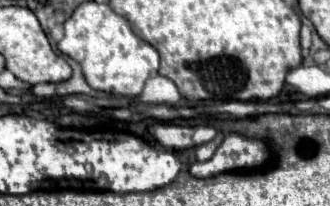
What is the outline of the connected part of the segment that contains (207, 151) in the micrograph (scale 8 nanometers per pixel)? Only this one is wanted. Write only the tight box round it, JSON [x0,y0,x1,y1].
[198,133,224,161]

